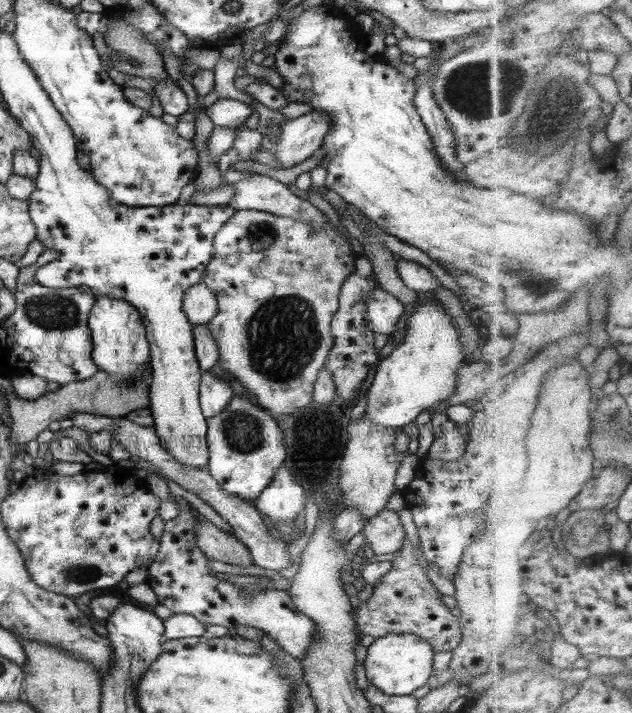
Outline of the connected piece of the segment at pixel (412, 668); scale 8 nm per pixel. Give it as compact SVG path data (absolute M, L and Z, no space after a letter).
M390 633L375 638L374 642L367 647L367 657L363 665L372 686L389 695L408 696L427 684L430 676L434 674L434 655L432 645L416 634Z

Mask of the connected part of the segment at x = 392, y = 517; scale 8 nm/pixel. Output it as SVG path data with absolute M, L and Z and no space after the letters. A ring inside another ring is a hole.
M382 509L372 515L361 530L375 554L392 554L405 546L405 532L394 510Z

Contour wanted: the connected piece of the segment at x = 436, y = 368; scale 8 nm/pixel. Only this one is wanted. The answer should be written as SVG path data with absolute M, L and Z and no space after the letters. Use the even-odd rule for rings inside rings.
M424 299L420 304L416 303L414 312L406 318L406 333L404 342L394 349L387 357L380 361L376 368L374 380L368 389L366 417L372 424L394 428L396 430L407 424L414 423L416 417L431 408L438 408L444 400L449 400L456 390L457 370L465 363L463 342L461 341L460 328L454 327L453 320L432 299Z

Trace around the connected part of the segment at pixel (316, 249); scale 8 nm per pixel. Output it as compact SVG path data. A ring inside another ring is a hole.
M257 210L235 211L213 242L214 254L202 282L217 296L218 310L209 322L219 344L219 363L271 414L292 414L313 402L313 383L334 344L331 320L339 307L342 284L354 270L354 251L329 221L319 230L301 220Z

